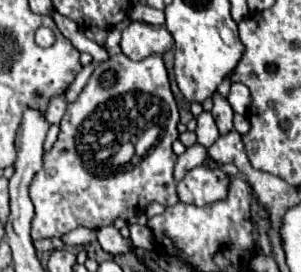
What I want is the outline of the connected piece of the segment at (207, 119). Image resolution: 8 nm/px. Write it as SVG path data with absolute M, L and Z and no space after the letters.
M202 112L198 118L196 118L196 136L198 136L198 142L206 148L212 146L212 142L216 142L216 138L220 136L216 124L214 124L214 118L210 112Z

